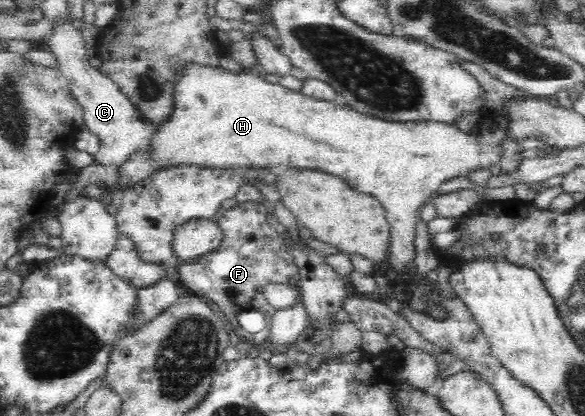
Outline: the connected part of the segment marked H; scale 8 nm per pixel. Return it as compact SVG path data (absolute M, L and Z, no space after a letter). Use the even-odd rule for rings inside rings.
M187 67L183 79L175 85L175 111L169 122L159 127L155 135L155 152L151 157L135 155L119 169L119 185L129 182L147 183L150 173L179 163L197 164L199 167L245 168L247 166L276 167L281 170L321 170L344 179L361 193L371 194L382 202L392 226L392 255L389 263L397 271L412 272L415 249L413 247L416 213L431 201L436 190L446 180L466 176L473 167L489 167L499 163L494 145L507 133L508 121L493 117L482 124L478 134L467 134L459 129L435 122L419 121L395 123L383 121L355 111L350 106L319 101L301 92L292 92L256 77L250 71L233 73L223 68Z

